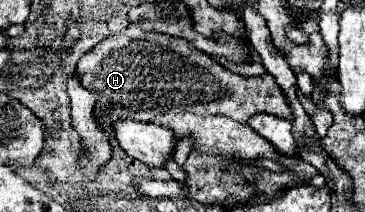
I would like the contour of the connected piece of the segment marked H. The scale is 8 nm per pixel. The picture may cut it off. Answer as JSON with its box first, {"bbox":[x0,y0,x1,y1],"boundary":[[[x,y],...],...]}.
{"bbox":[79,23,293,133],"boundary":[[[133,23],[87,51],[79,63],[83,85],[97,97],[95,117],[111,133],[111,119],[131,117],[149,121],[173,109],[191,109],[197,115],[225,115],[247,123],[255,113],[269,113],[293,121],[291,105],[273,75],[243,77],[221,67],[209,55],[191,47],[185,39],[143,31]]]}

